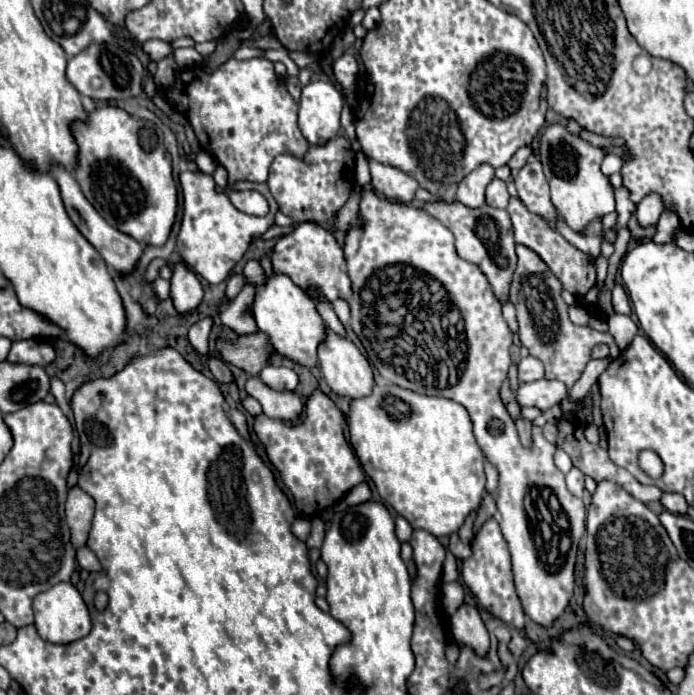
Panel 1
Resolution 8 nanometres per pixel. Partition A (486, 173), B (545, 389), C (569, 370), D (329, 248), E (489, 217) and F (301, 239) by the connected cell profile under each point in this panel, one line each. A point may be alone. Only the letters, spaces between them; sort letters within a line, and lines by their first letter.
A
B
C
D F
E

